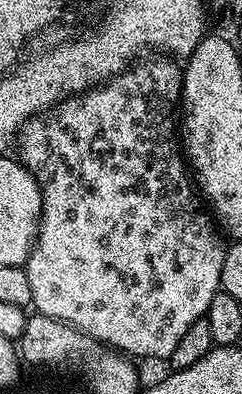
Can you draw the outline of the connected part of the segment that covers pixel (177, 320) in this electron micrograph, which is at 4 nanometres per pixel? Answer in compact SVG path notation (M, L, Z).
M143 58L121 75L115 75L113 79L81 94L71 95L27 119L16 136L16 151L18 147L16 155L22 166L31 171L38 180L42 190L42 217L38 220L34 248L24 264L32 288L33 310L37 314L58 319L61 323L71 323L79 331L97 339L99 343L117 349L127 356L137 357L139 360L142 358L166 361L169 360L172 349L176 349L180 337L184 337L189 327L196 325L196 321L205 316L208 305L212 305L212 297L216 297L221 288L226 247L224 242L222 243L223 236L215 220L208 214L203 200L196 194L195 184L188 174L188 164L180 146L179 136L176 134L176 104L182 97L183 68L179 64L177 67L174 64L177 62L173 58L158 58L162 59Z

